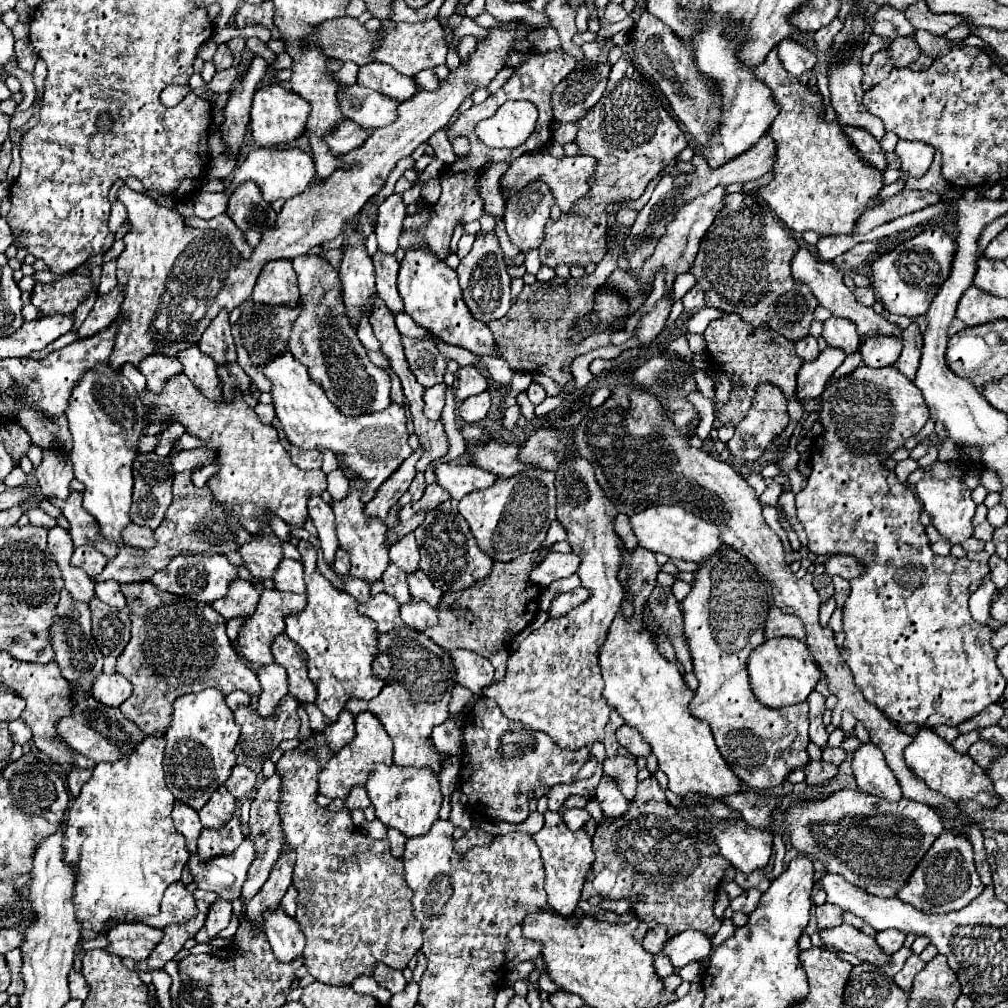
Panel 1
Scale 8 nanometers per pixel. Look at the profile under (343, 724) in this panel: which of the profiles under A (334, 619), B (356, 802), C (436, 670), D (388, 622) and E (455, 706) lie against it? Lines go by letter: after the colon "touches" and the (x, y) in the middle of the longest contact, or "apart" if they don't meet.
A: touches (338, 716)
B: apart
C: touches (349, 711)
D: apart
E: apart

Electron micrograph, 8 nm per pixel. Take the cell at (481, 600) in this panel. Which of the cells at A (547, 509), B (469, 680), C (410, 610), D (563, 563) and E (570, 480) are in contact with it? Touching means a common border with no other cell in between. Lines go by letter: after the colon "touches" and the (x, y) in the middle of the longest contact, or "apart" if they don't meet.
A: touches (517, 557)
B: touches (477, 654)
C: touches (433, 625)
D: touches (532, 579)
E: touches (505, 669)

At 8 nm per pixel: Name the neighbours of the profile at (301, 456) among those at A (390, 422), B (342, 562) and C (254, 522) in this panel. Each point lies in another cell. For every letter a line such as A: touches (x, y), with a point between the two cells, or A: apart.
A: touches (301, 448)
B: apart
C: touches (293, 461)

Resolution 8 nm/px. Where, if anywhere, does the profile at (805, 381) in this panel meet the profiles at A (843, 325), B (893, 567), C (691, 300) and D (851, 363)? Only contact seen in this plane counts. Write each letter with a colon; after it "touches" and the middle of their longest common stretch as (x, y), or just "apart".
A: touches (838, 348)
B: touches (824, 389)
C: apart
D: touches (837, 368)

